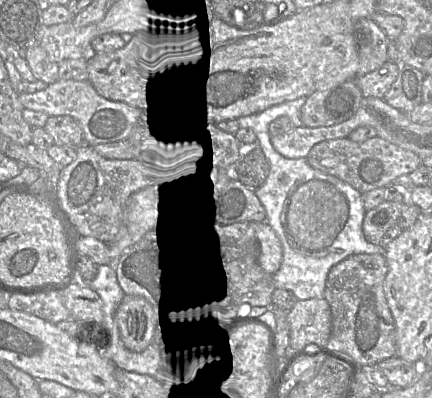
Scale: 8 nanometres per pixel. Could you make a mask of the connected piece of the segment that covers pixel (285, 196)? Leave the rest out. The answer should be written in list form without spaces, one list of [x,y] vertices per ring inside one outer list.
[[[300,97],[284,102],[266,110],[239,118],[241,128],[251,128],[257,136],[257,146],[263,151],[268,163],[269,174],[265,182],[255,189],[255,193],[266,210],[266,222],[273,228],[278,236],[282,249],[283,259],[278,271],[272,279],[275,288],[290,290],[299,300],[310,298],[325,298],[327,276],[330,269],[345,258],[353,254],[383,253],[383,248],[367,241],[363,233],[363,220],[365,208],[362,194],[345,181],[325,174],[311,167],[306,158],[289,159],[278,153],[272,143],[269,133],[269,124],[281,116],[287,116],[294,127],[301,127],[301,108],[307,97]]]

